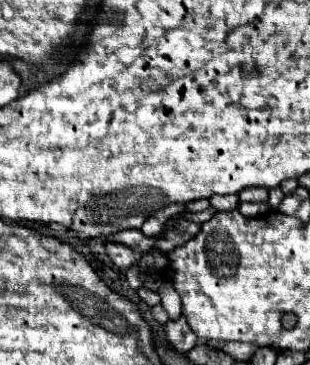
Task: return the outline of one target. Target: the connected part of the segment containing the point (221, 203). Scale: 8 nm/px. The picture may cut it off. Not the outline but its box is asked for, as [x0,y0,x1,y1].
[210,197,238,211]

